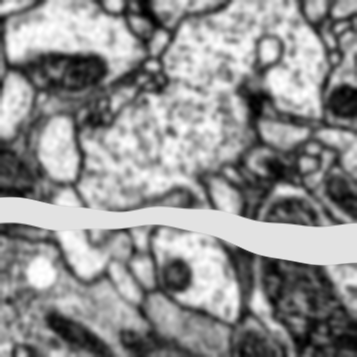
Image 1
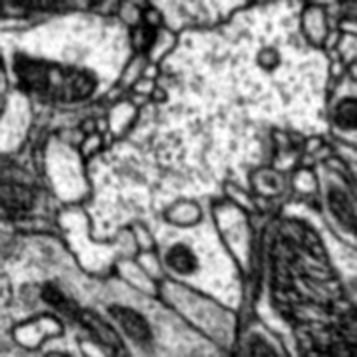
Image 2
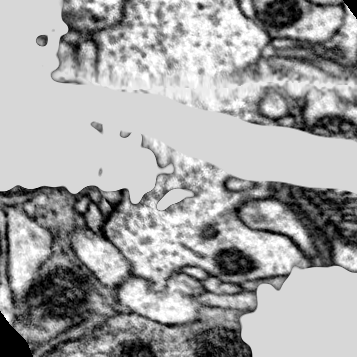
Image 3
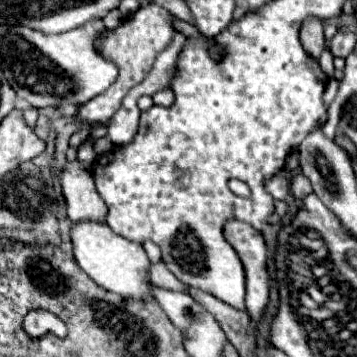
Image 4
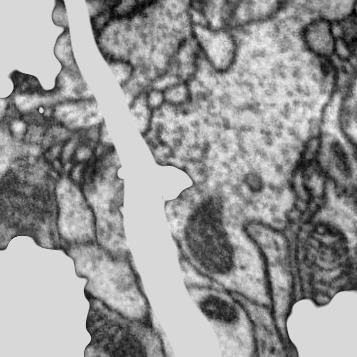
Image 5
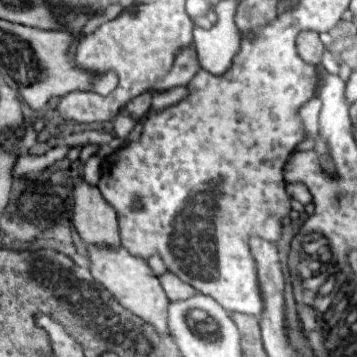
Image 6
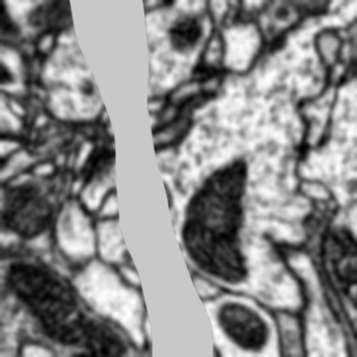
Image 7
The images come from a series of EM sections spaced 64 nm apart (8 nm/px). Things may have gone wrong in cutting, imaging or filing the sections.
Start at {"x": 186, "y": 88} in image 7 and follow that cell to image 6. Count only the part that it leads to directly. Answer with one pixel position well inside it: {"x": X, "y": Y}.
{"x": 186, "y": 66}

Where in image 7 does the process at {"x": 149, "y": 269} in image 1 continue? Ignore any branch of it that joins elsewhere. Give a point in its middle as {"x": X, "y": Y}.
{"x": 204, "y": 289}

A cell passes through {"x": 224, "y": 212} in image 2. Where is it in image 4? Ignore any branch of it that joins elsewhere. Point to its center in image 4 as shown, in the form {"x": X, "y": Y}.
{"x": 248, "y": 241}

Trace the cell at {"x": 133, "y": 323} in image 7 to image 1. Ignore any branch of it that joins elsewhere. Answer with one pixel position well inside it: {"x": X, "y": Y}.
{"x": 89, "y": 264}

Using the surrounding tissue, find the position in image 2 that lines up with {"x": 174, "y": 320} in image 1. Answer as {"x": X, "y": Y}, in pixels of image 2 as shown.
{"x": 174, "y": 301}

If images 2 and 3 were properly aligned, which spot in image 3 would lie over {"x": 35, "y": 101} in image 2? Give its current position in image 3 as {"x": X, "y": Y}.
{"x": 25, "y": 199}

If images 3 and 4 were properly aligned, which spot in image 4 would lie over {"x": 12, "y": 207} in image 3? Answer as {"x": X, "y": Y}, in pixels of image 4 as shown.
{"x": 20, "y": 100}

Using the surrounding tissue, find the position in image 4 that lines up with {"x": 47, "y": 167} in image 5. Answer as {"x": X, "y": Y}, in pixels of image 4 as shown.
{"x": 59, "y": 162}

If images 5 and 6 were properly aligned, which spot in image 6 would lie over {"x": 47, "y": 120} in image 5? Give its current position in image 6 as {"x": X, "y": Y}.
{"x": 58, "y": 115}

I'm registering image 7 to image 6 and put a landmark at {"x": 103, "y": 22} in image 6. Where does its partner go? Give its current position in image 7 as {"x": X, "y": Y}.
{"x": 65, "y": 28}

